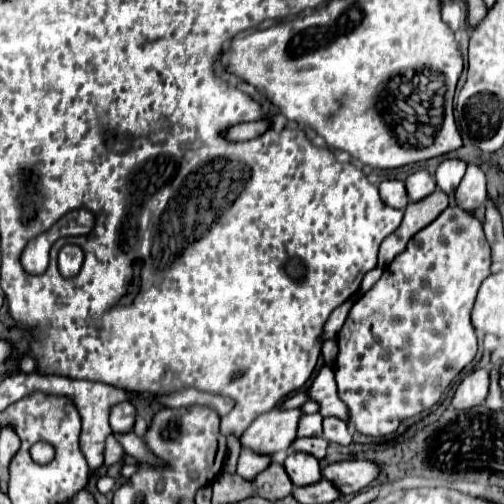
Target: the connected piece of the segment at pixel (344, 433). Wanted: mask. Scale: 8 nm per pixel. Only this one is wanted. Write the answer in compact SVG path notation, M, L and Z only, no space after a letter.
M328 417L322 423L322 437L328 443L338 443L338 445L350 445L352 443L352 435L348 431L348 425L342 419L336 417Z

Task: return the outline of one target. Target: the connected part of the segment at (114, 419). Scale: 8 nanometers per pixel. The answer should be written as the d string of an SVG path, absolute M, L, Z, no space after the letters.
M128 401L112 405L112 409L110 409L110 427L112 427L112 431L114 433L130 431L132 425L134 425L134 415L136 415L136 409Z

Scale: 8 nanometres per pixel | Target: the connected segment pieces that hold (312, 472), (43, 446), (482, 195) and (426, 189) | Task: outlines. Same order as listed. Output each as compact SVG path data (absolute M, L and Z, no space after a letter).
M296 451L290 453L284 461L284 469L292 479L292 483L298 487L314 485L322 479L322 469L318 459L308 453L296 453Z
M40 441L40 443L32 445L30 453L32 453L32 459L36 463L40 463L40 465L46 465L46 463L50 463L54 459L54 447L50 443L46 443L46 441Z
M468 165L466 175L458 185L454 197L456 205L468 213L474 213L486 201L486 177L480 167Z
M416 171L406 179L406 191L410 201L422 201L436 189L436 181L428 171Z

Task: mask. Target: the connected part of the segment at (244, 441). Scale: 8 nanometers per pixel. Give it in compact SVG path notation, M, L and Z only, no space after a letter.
M272 409L264 415L260 415L252 425L242 433L240 445L244 449L250 449L258 455L276 455L290 449L292 439L296 437L296 423L300 419L298 409L280 411Z

